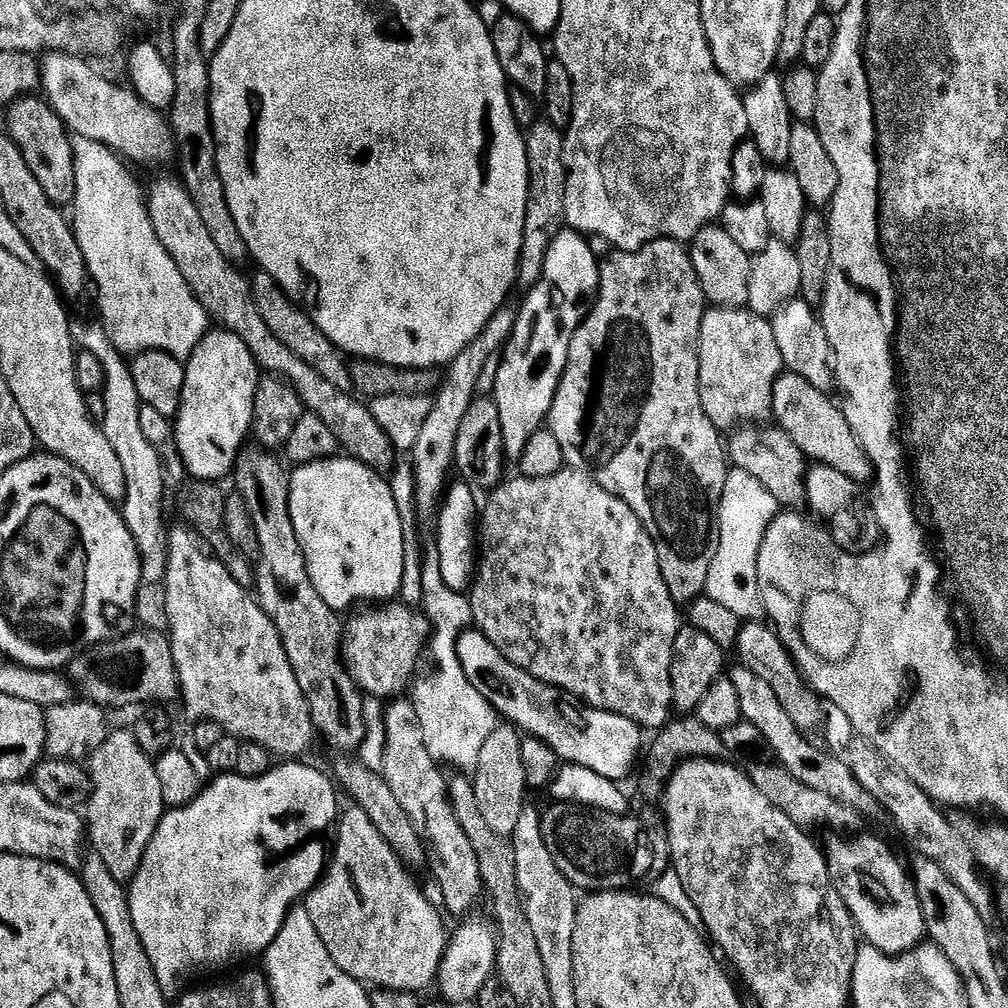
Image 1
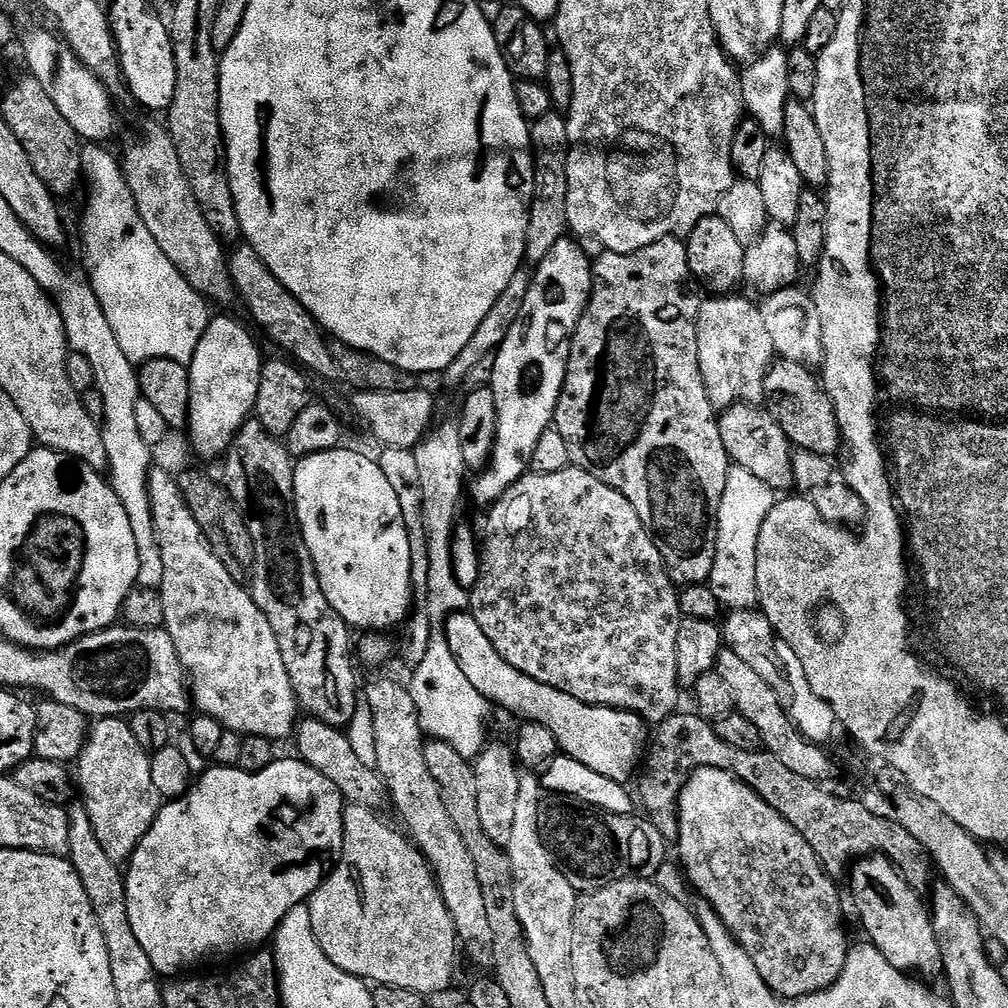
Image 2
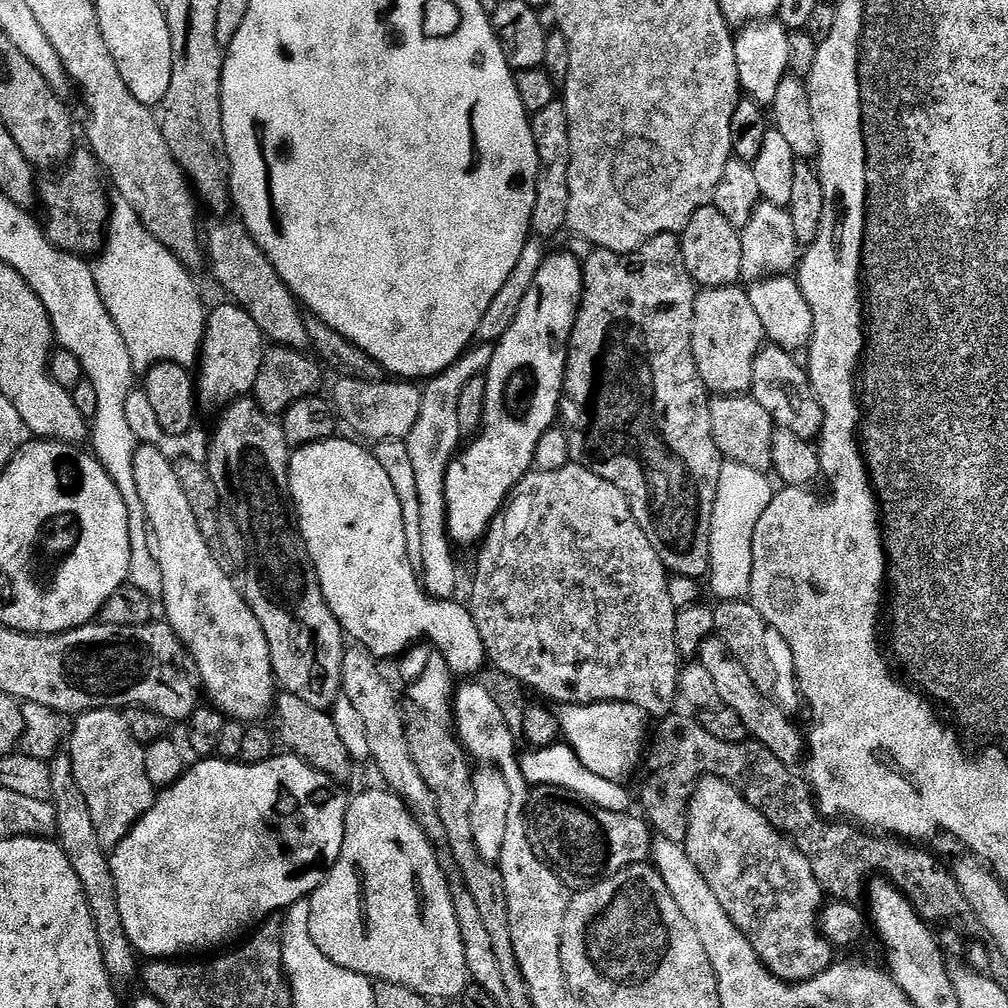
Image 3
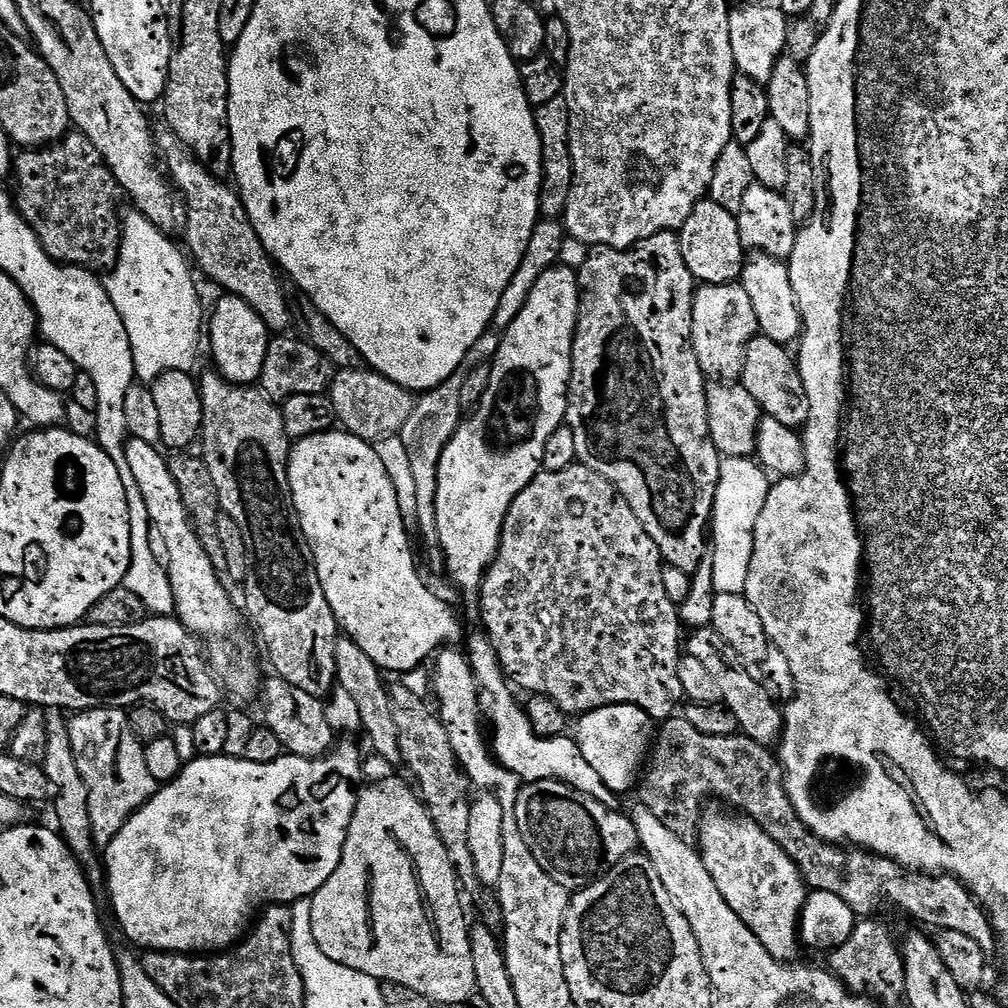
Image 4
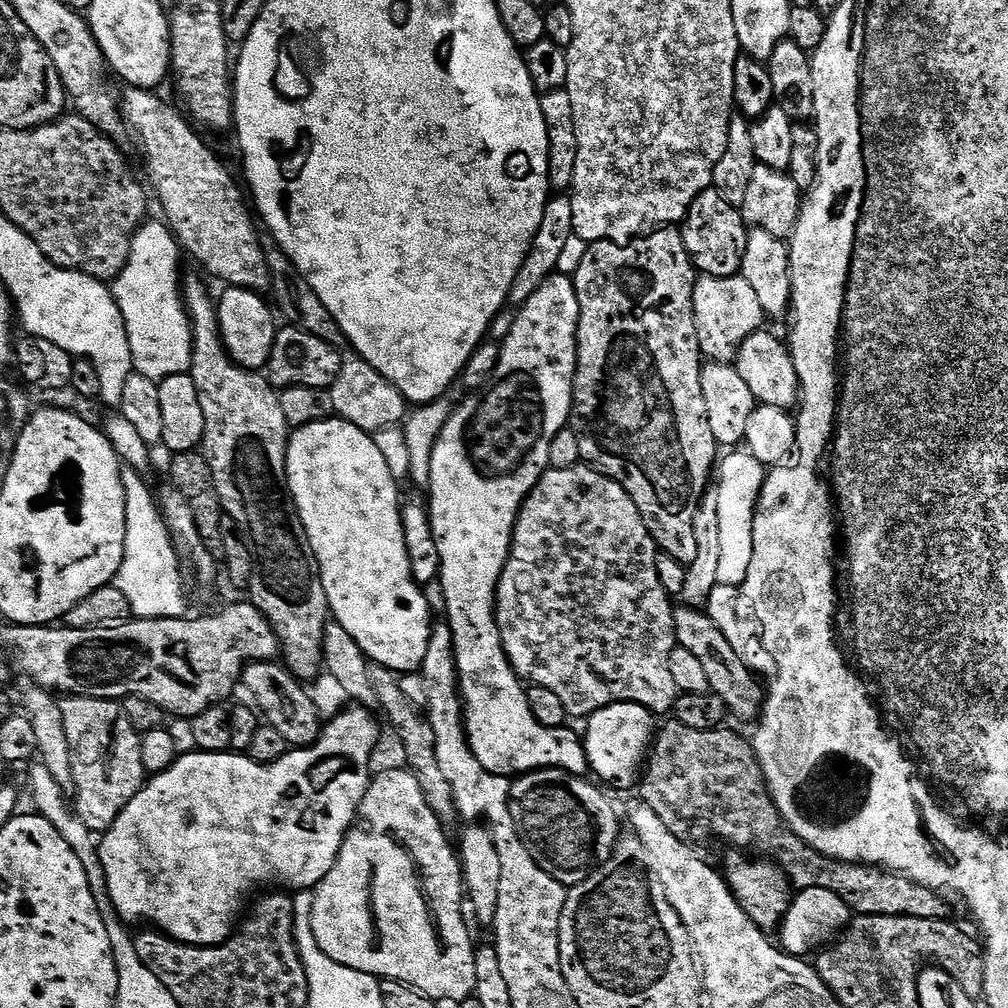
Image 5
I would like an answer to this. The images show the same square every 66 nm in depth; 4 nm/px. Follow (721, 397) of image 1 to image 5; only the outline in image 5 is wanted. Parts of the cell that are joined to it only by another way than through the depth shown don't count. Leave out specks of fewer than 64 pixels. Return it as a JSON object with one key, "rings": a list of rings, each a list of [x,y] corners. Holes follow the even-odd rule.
{"rings":[[[701,275],[694,285],[694,314],[700,355],[705,361],[714,364],[732,364],[736,359],[742,342],[750,334],[761,331],[766,313],[758,294],[750,287],[743,276]]]}

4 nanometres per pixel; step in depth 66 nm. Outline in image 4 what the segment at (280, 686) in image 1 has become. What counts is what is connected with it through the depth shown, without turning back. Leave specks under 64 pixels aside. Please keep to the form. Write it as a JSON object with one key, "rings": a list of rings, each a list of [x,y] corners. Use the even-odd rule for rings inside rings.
{"rings":[[[131,437],[125,443],[123,463],[130,480],[132,475],[131,483],[140,492],[142,502],[146,502],[149,525],[158,537],[168,569],[170,590],[174,596],[174,615],[198,638],[203,637],[203,632],[212,632],[208,636],[208,644],[206,640],[206,655],[219,683],[227,691],[229,688],[232,692],[248,692],[252,687],[257,687],[258,678],[256,680],[256,660],[252,657],[252,648],[243,640],[243,634],[236,632],[240,628],[240,616],[242,620],[241,609],[237,601],[235,604],[228,597],[220,581],[223,580],[221,573],[210,562],[198,534],[192,528],[192,519],[182,502],[178,482],[174,482],[174,474],[170,474],[167,459],[158,451],[156,446]]]}

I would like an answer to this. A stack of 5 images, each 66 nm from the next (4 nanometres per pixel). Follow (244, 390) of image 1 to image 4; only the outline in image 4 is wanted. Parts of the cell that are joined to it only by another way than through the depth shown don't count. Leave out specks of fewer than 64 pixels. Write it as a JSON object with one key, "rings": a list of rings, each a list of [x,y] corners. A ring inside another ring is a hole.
{"rings":[[[221,295],[221,300],[213,308],[206,320],[206,344],[212,347],[215,371],[231,384],[252,386],[262,374],[262,362],[266,362],[266,350],[270,333],[266,322],[242,298]]]}

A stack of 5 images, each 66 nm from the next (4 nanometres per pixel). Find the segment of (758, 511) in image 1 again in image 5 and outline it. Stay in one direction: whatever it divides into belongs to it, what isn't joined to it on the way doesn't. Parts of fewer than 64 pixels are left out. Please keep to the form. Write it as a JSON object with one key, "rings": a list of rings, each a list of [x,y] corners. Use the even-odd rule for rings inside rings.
{"rings":[[[732,450],[728,457],[721,459],[718,464],[718,480],[720,485],[715,485],[718,494],[718,578],[716,583],[734,586],[739,589],[744,584],[746,570],[750,570],[750,558],[754,558],[754,514],[760,491],[764,485],[766,465],[752,456],[748,450]]]}

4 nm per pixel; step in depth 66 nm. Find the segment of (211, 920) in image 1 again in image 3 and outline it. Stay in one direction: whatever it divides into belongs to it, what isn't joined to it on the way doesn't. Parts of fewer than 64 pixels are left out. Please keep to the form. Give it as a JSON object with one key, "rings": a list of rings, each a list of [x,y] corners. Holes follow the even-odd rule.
{"rings":[[[277,754],[261,764],[246,764],[219,758],[197,759],[177,784],[171,784],[157,795],[156,803],[149,812],[134,825],[130,834],[126,834],[126,838],[122,838],[117,848],[111,849],[114,886],[118,890],[118,914],[122,914],[122,926],[141,957],[184,958],[187,957],[184,956],[187,952],[204,952],[207,948],[218,947],[219,944],[231,945],[241,939],[240,931],[243,928],[251,929],[259,925],[262,918],[271,917],[276,911],[279,913],[281,910],[287,910],[299,900],[311,897],[316,887],[328,875],[329,868],[342,850],[346,814],[350,803],[349,793],[344,793],[340,789],[343,787],[337,781],[310,767],[304,760],[283,755]]]}

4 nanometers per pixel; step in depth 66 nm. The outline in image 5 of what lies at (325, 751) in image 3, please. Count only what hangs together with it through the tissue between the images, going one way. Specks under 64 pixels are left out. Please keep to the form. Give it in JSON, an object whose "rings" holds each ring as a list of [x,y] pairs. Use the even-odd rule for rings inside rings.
{"rings":[[[251,661],[241,673],[241,683],[254,696],[265,723],[274,727],[289,746],[307,746],[318,739],[322,731],[319,710],[311,701],[308,688],[283,665],[275,661]]]}

